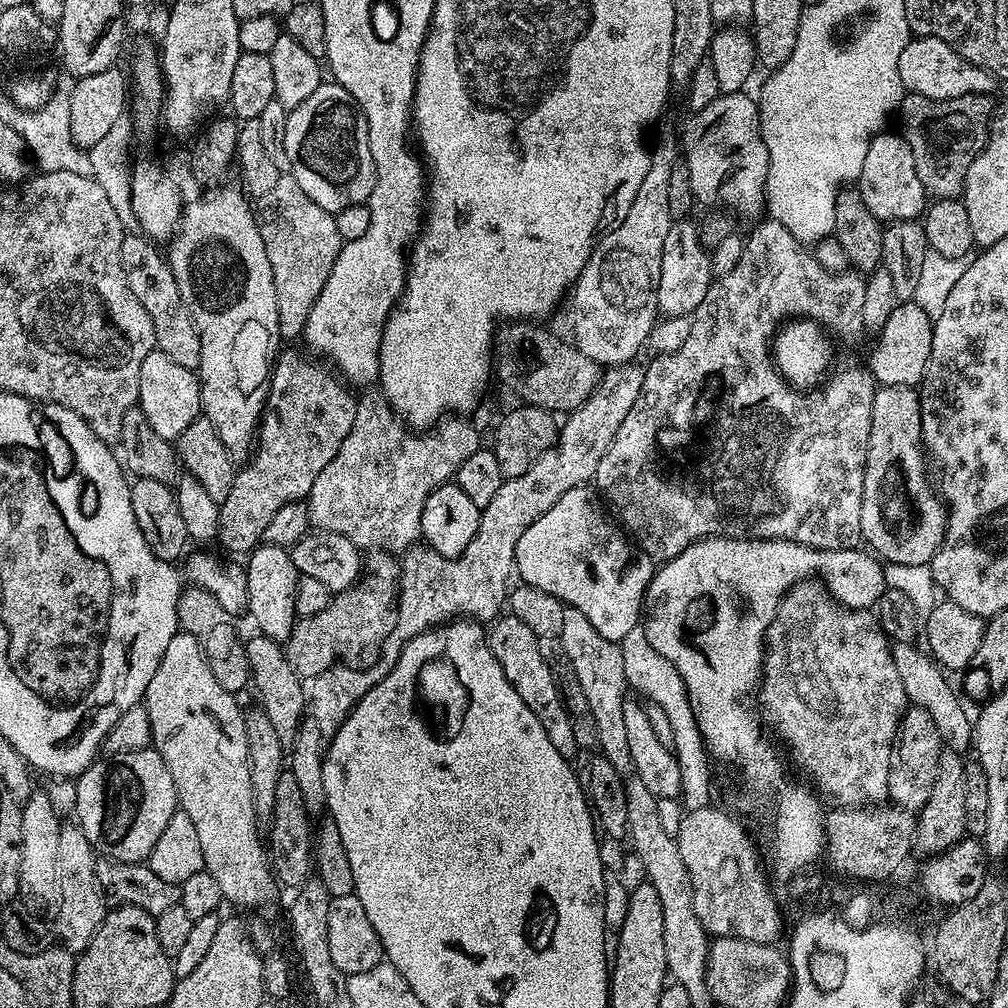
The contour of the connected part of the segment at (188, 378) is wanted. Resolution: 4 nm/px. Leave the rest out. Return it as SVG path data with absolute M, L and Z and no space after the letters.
M154 350L146 354L146 362L142 362L138 406L142 414L146 414L146 423L154 434L162 434L162 438L175 442L190 422L201 419L200 377L193 369L178 366L166 358L166 354Z

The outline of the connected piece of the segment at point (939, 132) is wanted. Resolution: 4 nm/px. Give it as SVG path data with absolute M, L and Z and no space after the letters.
M908 94L901 99L898 117L904 123L902 135L910 150L914 150L914 166L918 166L918 178L922 178L922 186L929 197L942 200L963 197L970 162L988 141L990 117L994 112L992 99L988 94L949 100Z

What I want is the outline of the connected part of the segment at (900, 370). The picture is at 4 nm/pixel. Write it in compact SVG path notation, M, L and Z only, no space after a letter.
M915 302L897 303L894 314L890 314L886 321L886 326L880 328L880 341L873 346L866 361L866 367L877 385L889 388L911 388L919 385L926 370L926 362L930 358L933 323L934 320Z

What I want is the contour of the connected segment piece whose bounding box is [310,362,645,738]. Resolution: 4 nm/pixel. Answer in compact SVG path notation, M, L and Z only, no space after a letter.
M636 362L618 364L609 367L601 375L600 385L594 390L594 394L590 394L590 398L586 398L586 402L582 402L582 406L567 413L565 420L568 421L565 424L563 421L559 425L554 447L549 452L540 455L530 466L530 470L526 470L526 474L513 480L505 480L500 485L498 494L494 494L494 498L490 498L488 505L480 509L478 534L474 534L474 542L470 542L470 546L466 546L466 550L462 550L462 554L458 554L454 558L446 558L427 546L413 546L403 553L400 560L398 622L394 622L394 630L390 630L390 638L386 638L378 662L374 662L374 666L369 668L337 666L326 670L311 681L310 716L317 720L321 734L325 738L332 737L340 729L342 722L346 722L348 713L354 710L357 702L374 685L382 682L382 678L386 678L386 674L390 674L390 670L398 662L406 641L457 618L475 618L480 622L491 622L501 615L510 595L508 579L514 576L518 538L522 538L522 534L526 534L528 527L534 522L538 522L538 518L542 518L542 514L546 514L546 510L550 510L550 506L554 506L554 502L558 502L558 498L562 498L562 494L566 494L566 490L574 490L587 485L595 477L598 462L602 462L602 454L606 454L606 450L610 450L610 442L614 442L614 434L618 434L618 426L622 426L626 414L630 414L630 406L634 406L634 402L638 402L645 371L641 365L640 367L638 365L639 363Z

